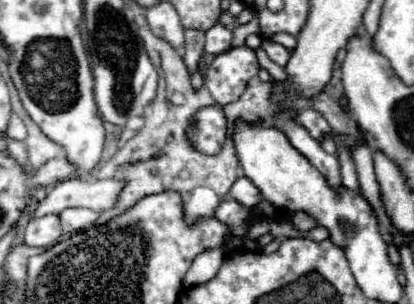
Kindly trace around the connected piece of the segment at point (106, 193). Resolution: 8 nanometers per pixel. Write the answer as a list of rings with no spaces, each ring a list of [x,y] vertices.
[[[70,178],[56,184],[48,192],[48,196],[38,202],[34,216],[40,218],[46,214],[60,214],[64,208],[70,208],[70,206],[102,212],[114,206],[120,190],[122,190],[122,182],[118,180]]]

